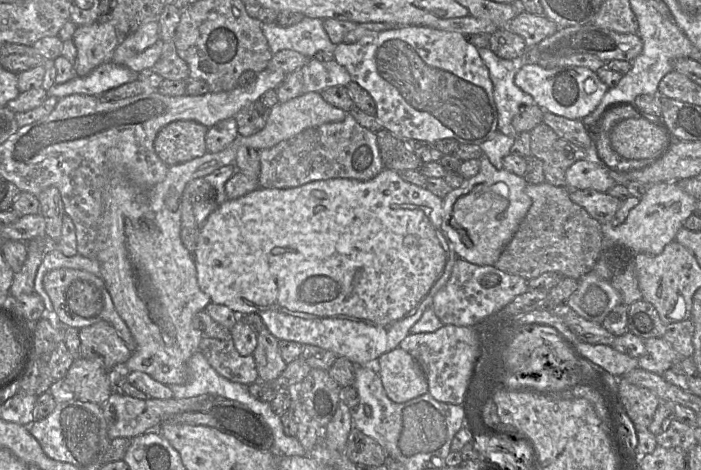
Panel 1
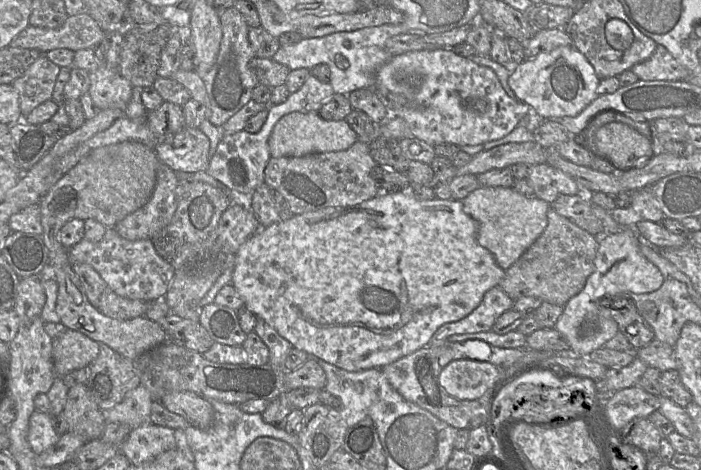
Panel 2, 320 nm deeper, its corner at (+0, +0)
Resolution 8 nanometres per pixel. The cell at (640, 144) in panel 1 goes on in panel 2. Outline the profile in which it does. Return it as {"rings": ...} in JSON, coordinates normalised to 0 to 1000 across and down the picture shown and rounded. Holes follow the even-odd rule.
{"rings":[[[869,262],[850,283],[852,317],[884,357],[916,351],[927,326],[924,296],[887,262]]]}

